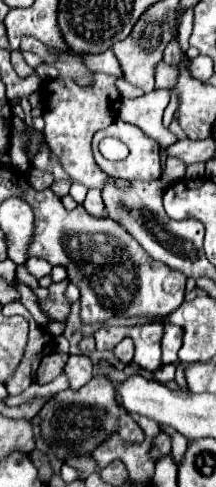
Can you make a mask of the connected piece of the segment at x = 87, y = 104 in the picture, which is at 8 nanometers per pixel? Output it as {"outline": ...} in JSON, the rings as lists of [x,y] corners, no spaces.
{"outline":[[[24,37],[22,39],[22,49],[32,49],[36,55],[40,55],[44,59],[44,63],[50,63],[54,67],[58,67],[60,71],[60,79],[56,81],[46,81],[44,85],[44,99],[46,99],[46,111],[44,111],[44,121],[46,121],[46,127],[44,127],[44,139],[46,139],[46,145],[60,157],[62,161],[62,167],[64,171],[78,183],[86,185],[86,187],[96,187],[96,189],[102,189],[104,181],[108,181],[110,177],[96,165],[94,161],[94,155],[92,155],[92,137],[96,131],[108,127],[114,119],[116,119],[116,113],[120,109],[120,93],[114,85],[114,77],[108,77],[104,73],[94,73],[94,79],[96,79],[96,85],[94,87],[78,87],[74,85],[74,77],[78,75],[88,75],[90,71],[82,65],[80,59],[76,57],[54,57],[48,53],[46,45],[32,37]]]}

